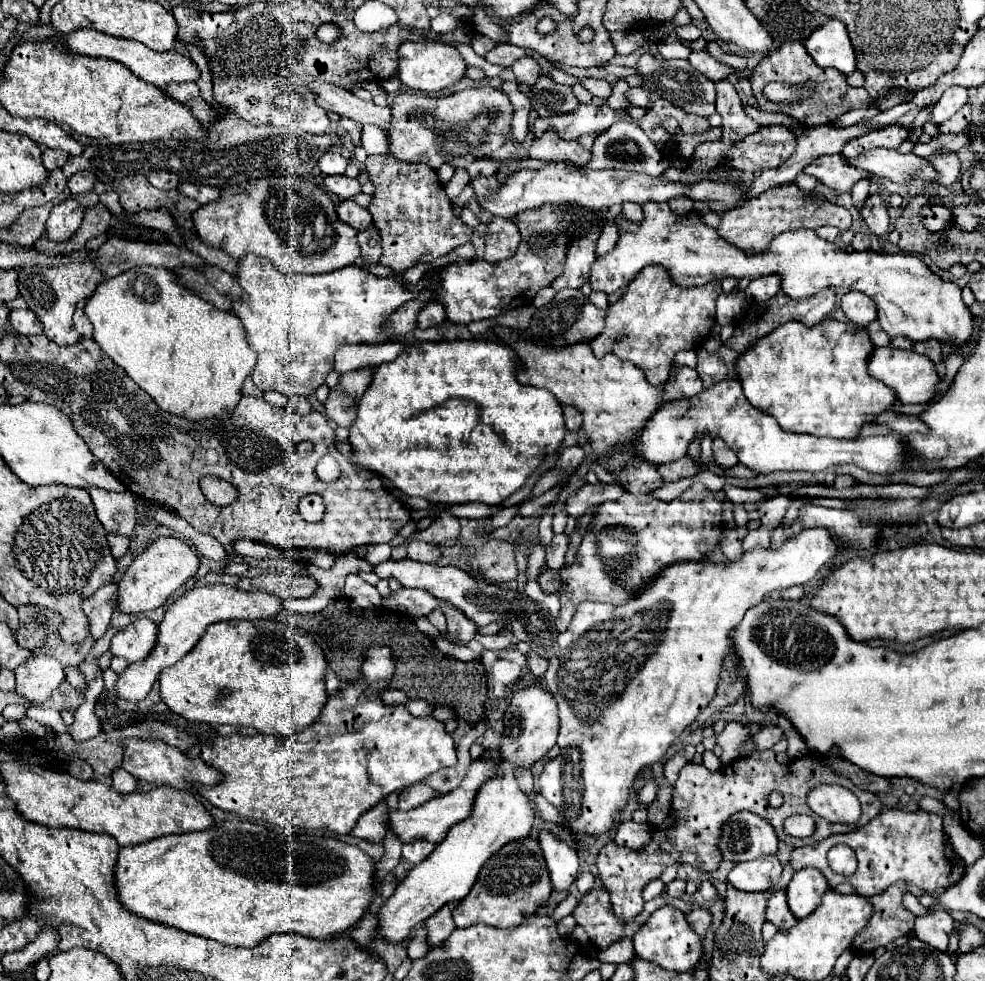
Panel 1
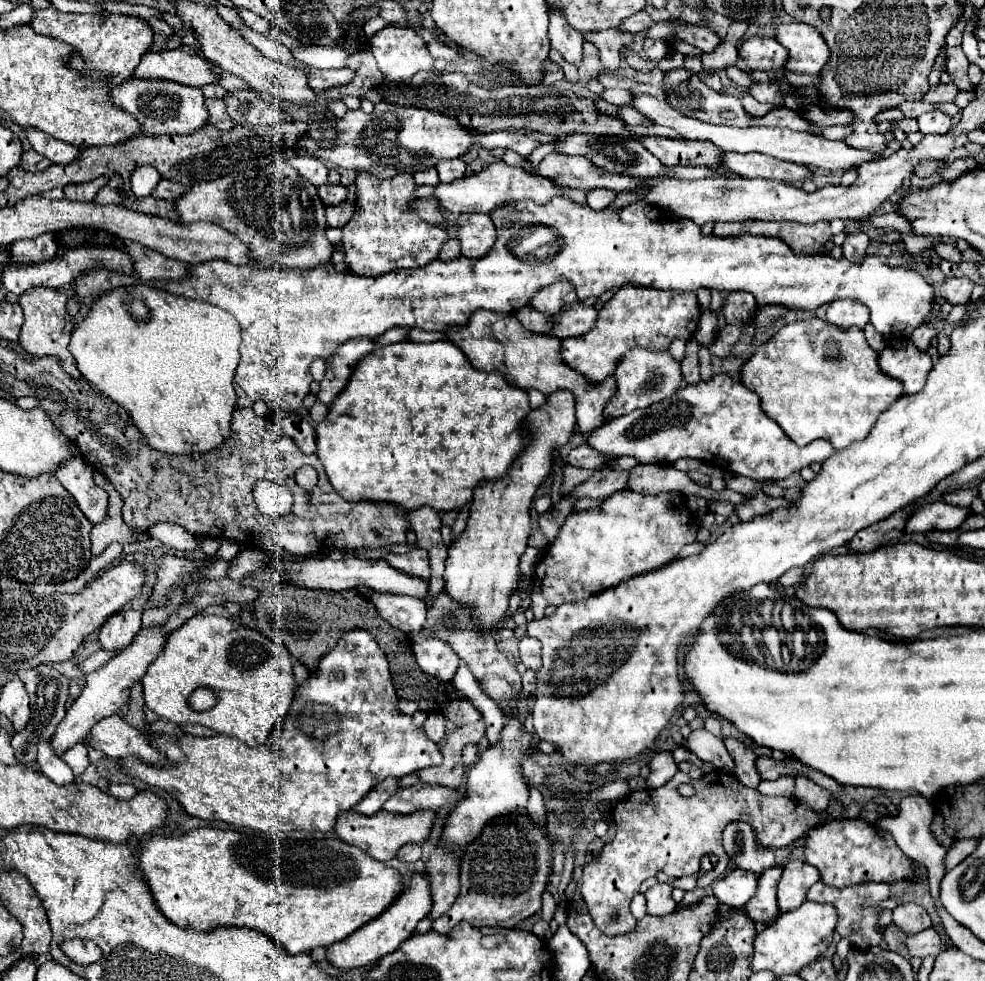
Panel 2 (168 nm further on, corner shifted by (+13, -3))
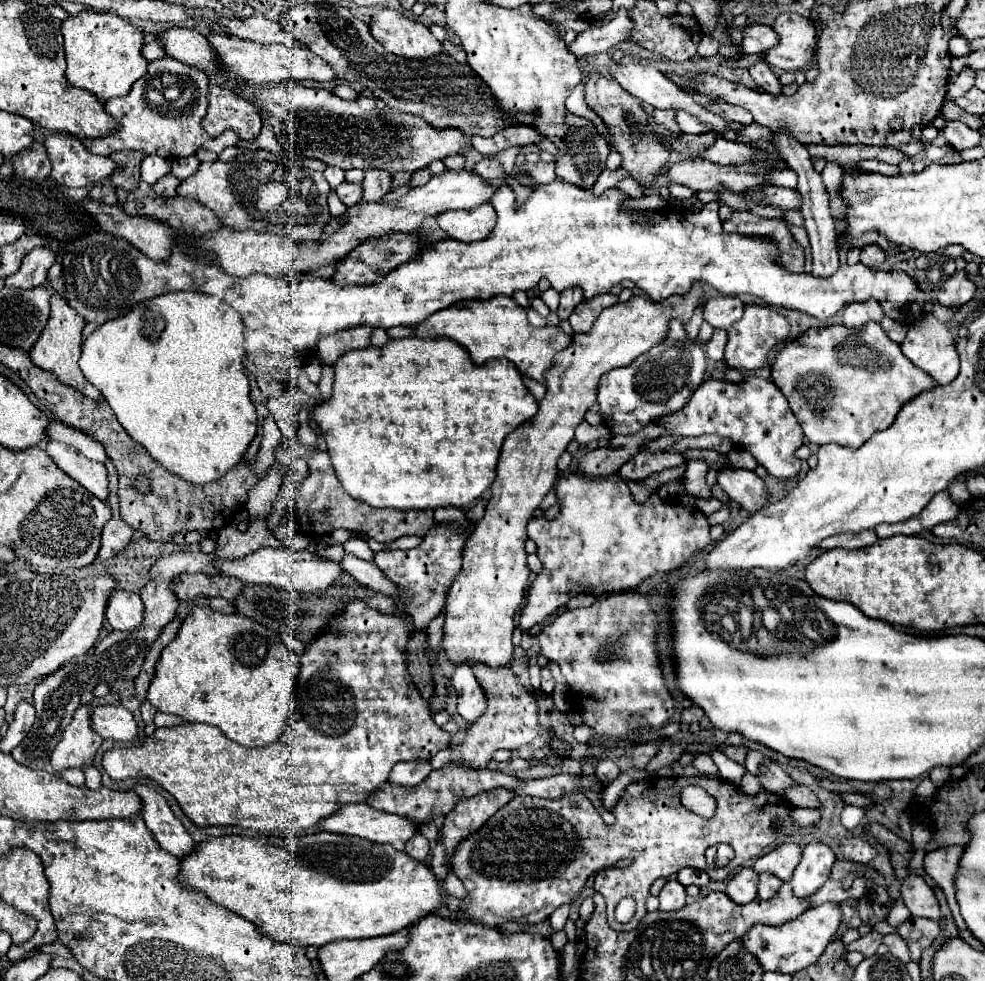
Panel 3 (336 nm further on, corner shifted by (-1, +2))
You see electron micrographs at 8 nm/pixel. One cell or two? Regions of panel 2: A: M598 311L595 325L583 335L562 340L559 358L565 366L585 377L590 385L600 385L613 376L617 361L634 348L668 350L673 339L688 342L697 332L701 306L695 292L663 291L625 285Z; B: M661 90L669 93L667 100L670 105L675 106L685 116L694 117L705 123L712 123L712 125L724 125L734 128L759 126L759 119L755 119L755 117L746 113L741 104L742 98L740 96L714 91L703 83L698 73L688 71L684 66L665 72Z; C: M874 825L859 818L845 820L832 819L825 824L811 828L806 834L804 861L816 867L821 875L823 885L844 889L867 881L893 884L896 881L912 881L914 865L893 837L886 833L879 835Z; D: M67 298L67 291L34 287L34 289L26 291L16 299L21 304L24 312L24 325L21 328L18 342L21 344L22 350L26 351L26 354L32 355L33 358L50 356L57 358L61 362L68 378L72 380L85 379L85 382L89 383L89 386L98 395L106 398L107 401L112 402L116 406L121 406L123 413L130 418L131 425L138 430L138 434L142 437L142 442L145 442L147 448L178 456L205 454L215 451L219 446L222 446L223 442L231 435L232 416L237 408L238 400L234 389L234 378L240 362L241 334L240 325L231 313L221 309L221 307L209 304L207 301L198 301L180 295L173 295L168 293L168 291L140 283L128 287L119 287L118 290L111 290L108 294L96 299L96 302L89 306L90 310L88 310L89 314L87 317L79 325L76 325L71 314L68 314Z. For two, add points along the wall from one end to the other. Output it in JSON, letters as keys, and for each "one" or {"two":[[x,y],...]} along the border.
{"A":"one","B":"one","C":"one","D":{"two":[[76,325],[69,337],[67,348],[81,377]]}}

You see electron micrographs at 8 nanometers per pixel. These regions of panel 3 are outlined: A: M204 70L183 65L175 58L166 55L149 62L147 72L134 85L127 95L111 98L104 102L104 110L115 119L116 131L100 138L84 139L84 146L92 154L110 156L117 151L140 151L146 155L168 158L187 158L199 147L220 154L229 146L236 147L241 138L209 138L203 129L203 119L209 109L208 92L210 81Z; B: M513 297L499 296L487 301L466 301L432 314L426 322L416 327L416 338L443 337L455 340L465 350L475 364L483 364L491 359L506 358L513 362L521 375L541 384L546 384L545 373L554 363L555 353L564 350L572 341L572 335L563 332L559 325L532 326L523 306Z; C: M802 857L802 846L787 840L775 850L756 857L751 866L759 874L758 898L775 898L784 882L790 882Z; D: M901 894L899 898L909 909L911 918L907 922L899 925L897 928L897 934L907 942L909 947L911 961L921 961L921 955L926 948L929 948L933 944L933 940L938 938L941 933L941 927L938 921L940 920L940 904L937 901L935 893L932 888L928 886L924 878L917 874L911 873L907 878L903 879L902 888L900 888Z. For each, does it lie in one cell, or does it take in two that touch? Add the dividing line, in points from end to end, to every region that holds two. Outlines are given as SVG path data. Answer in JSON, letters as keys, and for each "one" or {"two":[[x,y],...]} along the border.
{"A":"one","B":"one","C":{"two":[[759,874],[761,872],[772,873],[784,881]]},"D":{"two":[[911,916],[926,917],[937,922]]}}

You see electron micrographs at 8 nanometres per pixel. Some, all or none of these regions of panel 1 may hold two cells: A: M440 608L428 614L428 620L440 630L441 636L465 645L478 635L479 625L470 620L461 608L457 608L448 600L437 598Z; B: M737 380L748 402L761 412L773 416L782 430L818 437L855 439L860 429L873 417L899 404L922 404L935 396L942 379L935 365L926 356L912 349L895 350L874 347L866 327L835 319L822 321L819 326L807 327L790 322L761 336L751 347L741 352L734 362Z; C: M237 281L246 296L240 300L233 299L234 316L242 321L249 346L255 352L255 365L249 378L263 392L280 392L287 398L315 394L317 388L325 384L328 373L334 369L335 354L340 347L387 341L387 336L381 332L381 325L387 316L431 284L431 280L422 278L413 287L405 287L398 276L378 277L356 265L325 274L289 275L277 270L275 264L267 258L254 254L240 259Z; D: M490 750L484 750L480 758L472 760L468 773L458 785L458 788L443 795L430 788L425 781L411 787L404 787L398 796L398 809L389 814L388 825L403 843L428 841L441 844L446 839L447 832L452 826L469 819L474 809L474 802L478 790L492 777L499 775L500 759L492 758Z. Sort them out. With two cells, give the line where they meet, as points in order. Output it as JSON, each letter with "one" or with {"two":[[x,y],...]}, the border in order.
{"A":{"two":[[438,610],[445,618],[447,637]]},"B":{"two":[[874,348],[866,358],[866,370],[893,392],[896,401]]},"C":"one","D":{"two":[[437,795],[411,810],[397,810]]}}

